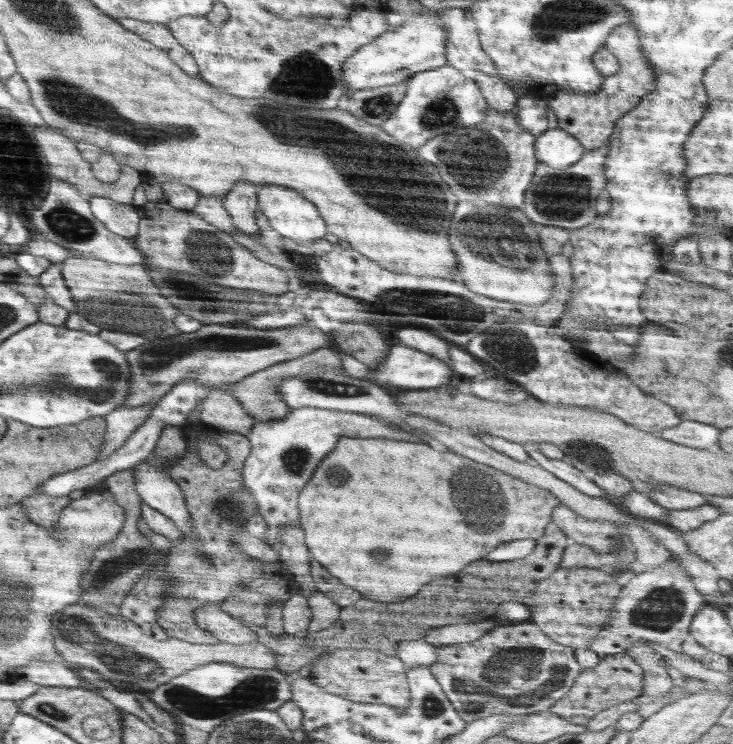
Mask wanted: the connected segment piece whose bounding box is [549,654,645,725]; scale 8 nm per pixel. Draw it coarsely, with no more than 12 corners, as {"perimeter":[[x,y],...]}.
{"perimeter":[[626,654],[584,670],[549,710],[586,725],[644,694],[644,669]]}

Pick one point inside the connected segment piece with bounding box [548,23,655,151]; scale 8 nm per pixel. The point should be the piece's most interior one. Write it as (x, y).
(590, 117)

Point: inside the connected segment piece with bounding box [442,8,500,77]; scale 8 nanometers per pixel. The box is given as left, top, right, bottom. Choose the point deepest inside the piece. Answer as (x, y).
(463, 50)

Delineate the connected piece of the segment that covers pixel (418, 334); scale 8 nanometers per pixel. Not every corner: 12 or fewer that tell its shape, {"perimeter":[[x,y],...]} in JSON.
{"perimeter":[[404,328],[398,344],[431,354],[450,365],[448,342]]}

